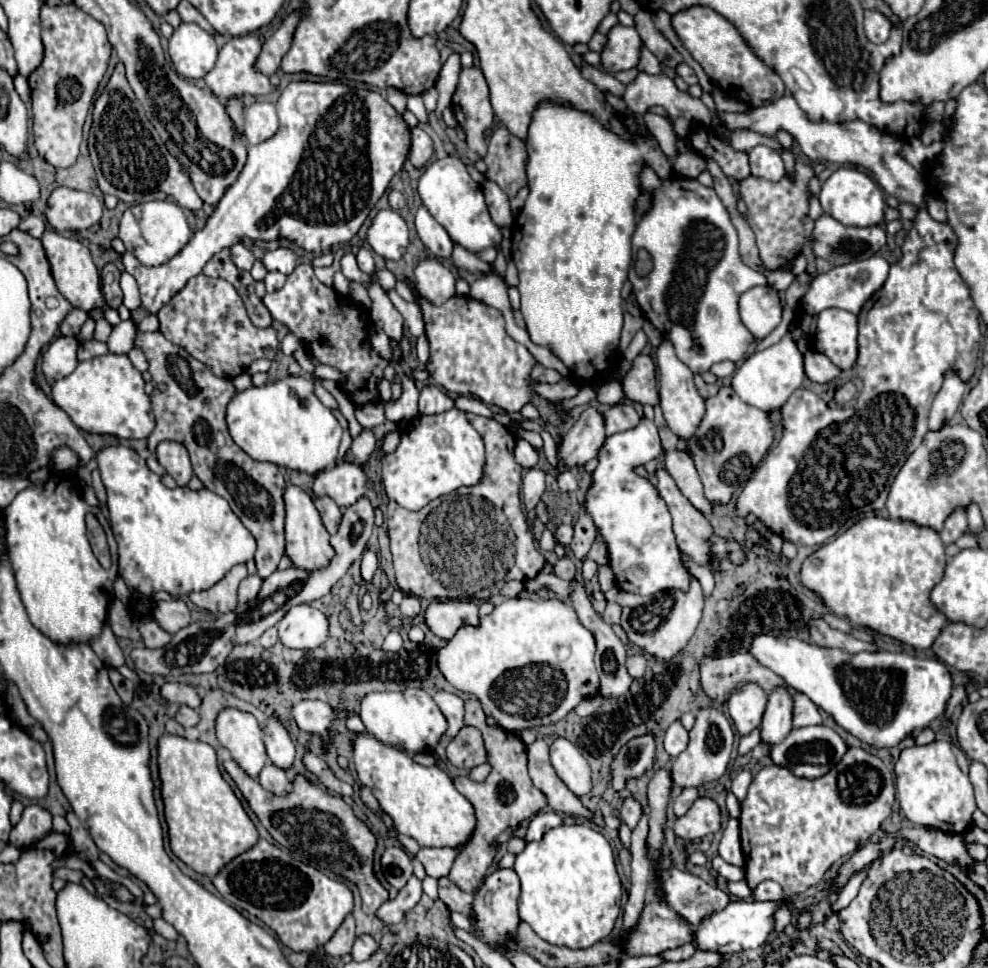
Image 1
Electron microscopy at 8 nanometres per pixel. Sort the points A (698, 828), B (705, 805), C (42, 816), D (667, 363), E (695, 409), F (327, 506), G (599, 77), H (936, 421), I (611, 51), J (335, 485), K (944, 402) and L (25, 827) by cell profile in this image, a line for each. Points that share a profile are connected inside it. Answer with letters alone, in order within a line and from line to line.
A B
C L
D E
F
G
H K
I
J

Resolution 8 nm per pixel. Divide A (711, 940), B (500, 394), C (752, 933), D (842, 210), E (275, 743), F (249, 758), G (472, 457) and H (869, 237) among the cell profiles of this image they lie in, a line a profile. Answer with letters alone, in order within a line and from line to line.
A C
B
D
E
F
G
H

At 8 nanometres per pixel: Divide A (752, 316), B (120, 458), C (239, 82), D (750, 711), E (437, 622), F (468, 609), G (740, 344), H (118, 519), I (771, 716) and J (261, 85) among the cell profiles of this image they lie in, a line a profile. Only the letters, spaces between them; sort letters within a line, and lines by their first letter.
A
B H
C J
D
E F
G
I

